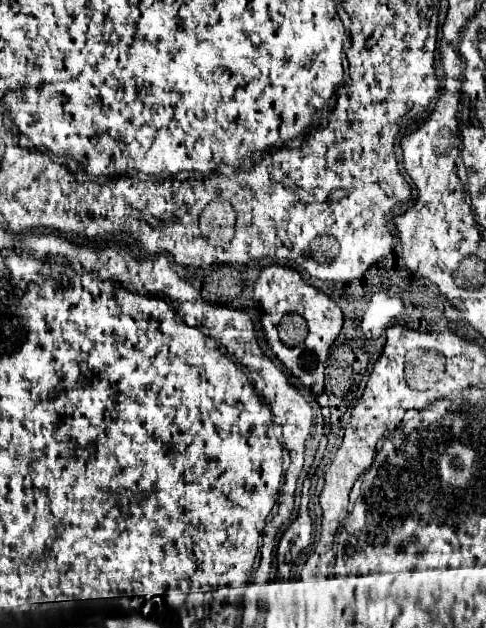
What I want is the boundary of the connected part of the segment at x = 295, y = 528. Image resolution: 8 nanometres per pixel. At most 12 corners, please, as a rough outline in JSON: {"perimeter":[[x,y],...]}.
{"perimeter":[[299,510],[279,542],[277,578],[287,580],[293,558],[311,540],[311,518]]}

